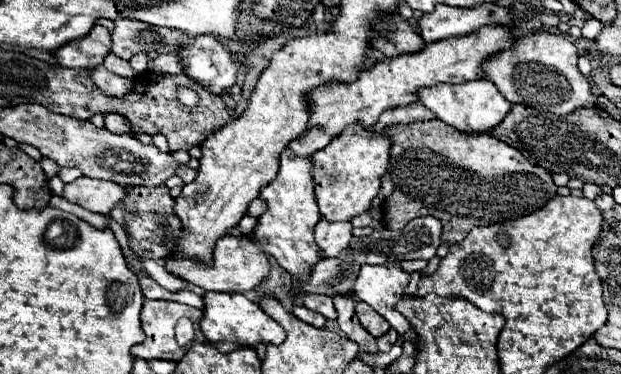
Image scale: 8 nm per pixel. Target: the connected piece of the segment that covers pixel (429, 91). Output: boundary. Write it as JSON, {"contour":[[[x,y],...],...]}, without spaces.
{"contour":[[[473,80],[463,84],[435,84],[429,88],[423,88],[419,92],[419,100],[437,114],[439,120],[445,124],[465,132],[465,134],[481,134],[493,130],[497,124],[503,122],[507,112],[511,110],[511,102],[505,100],[505,96],[497,90],[497,86],[491,80]]]}

